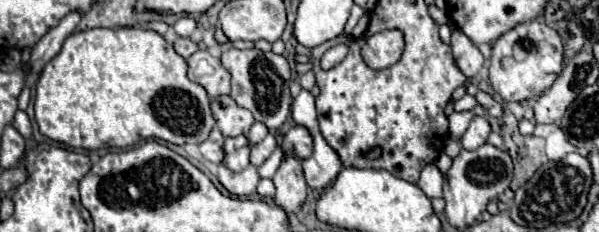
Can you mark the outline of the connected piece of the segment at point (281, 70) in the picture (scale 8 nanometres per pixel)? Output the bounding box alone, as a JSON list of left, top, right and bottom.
[222,48,292,130]

